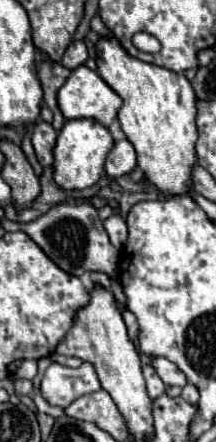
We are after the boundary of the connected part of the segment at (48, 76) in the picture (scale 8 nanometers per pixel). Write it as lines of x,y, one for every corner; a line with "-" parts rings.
45,59
39,67
39,81
41,81
41,87
43,87
43,101
53,111
53,123
51,125
53,125
55,131
61,131
61,127
65,123
65,117
61,115
61,111
57,107
57,91
63,87
69,73
71,71
67,67
63,67
61,63
49,61
49,59

